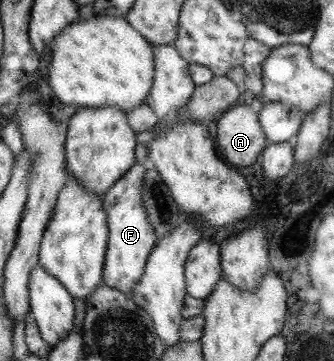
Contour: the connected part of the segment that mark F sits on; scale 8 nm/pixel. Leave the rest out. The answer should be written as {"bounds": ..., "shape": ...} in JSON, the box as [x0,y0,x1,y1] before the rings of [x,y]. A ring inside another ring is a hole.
{"bounds":[101,162,155,296],"shape":[[[136,162],[115,181],[102,195],[101,207],[107,215],[107,245],[103,262],[102,282],[129,296],[133,286],[143,276],[147,256],[155,243],[155,234],[147,220],[147,213],[141,202],[143,175],[151,171],[147,164]]]}

